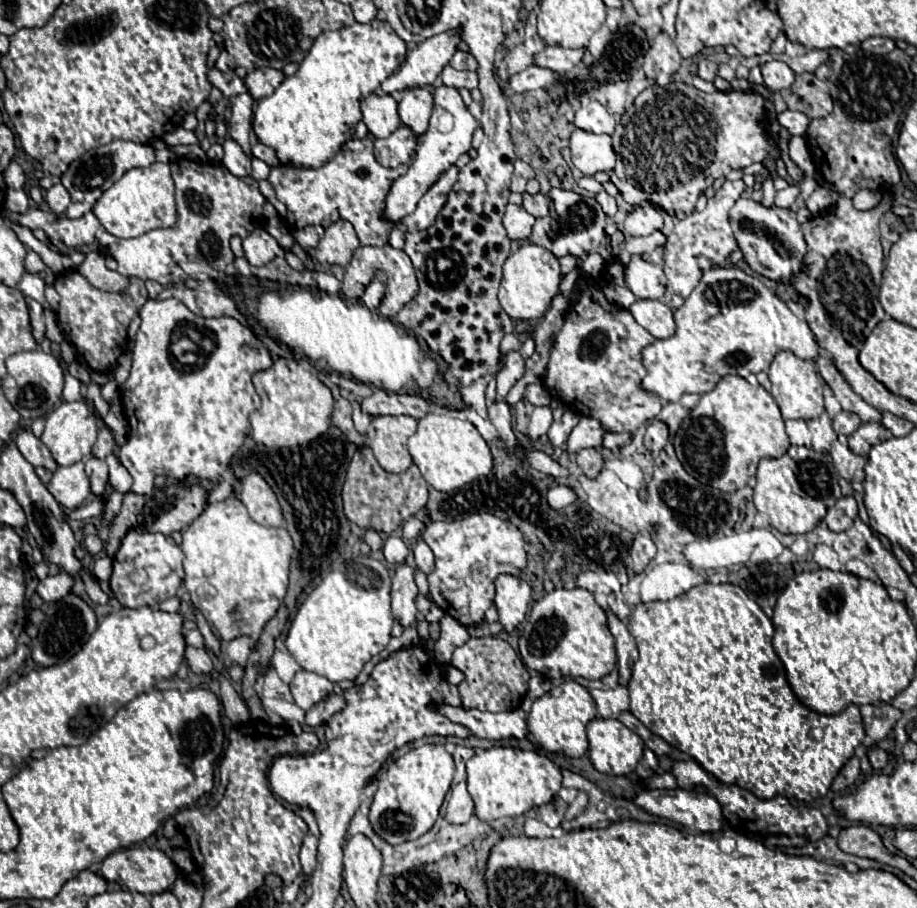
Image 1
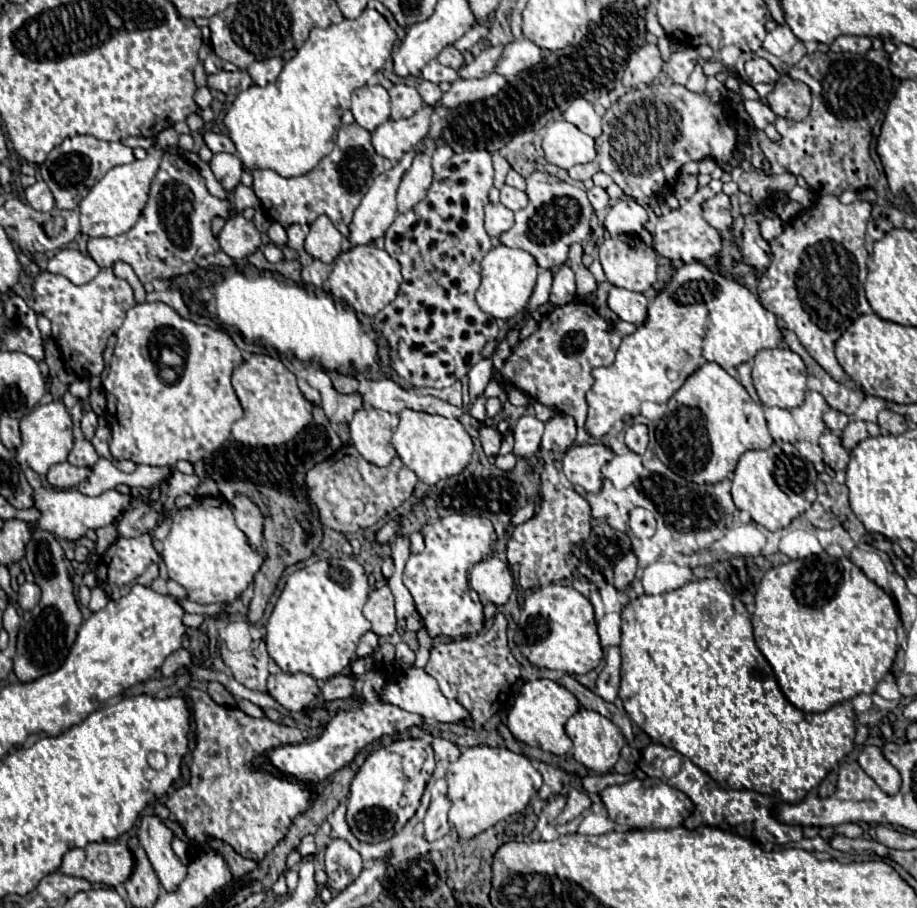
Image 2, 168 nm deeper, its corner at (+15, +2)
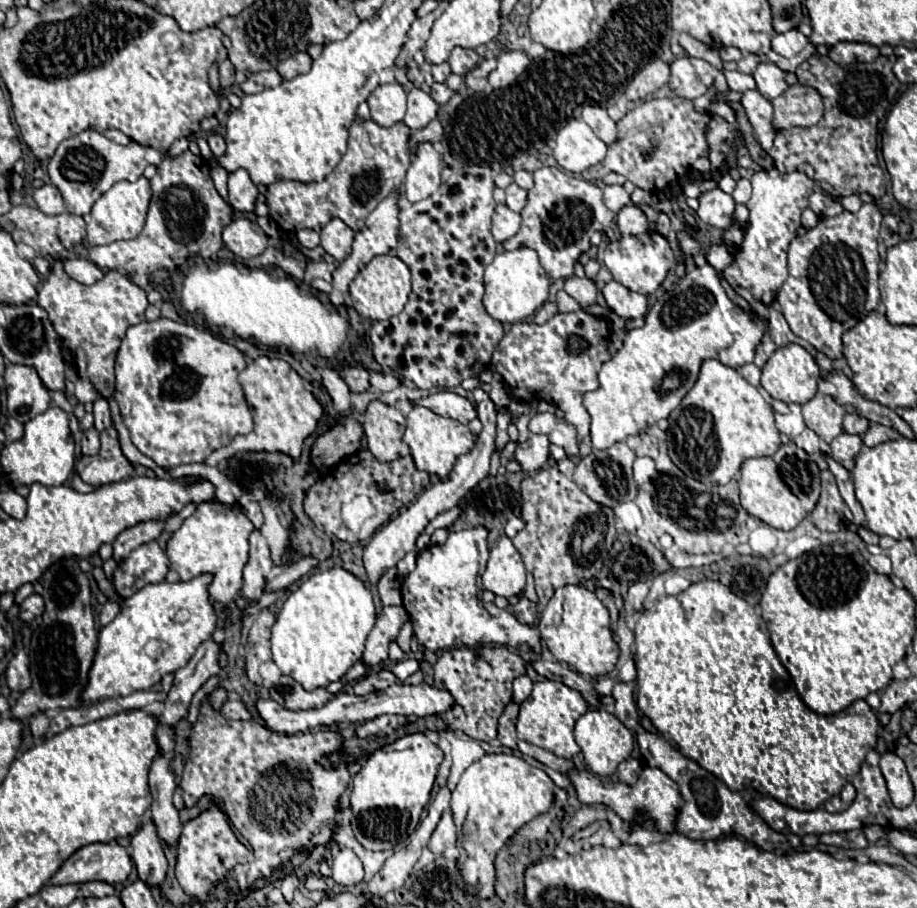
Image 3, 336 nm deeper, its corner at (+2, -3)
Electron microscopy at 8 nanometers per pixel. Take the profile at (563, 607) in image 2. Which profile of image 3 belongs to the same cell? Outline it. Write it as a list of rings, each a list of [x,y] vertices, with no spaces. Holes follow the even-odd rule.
[[[567,585],[555,591],[539,619],[541,639],[559,663],[569,665],[581,675],[607,675],[615,669],[619,659],[619,645],[609,627],[609,611],[593,591],[581,585]]]

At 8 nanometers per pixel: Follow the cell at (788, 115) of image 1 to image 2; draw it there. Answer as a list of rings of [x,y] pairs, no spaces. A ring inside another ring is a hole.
[[[744,100],[744,108],[750,114],[750,118],[754,120],[758,130],[764,130],[768,124],[776,124],[776,114],[770,110],[770,106],[758,102],[758,100]]]

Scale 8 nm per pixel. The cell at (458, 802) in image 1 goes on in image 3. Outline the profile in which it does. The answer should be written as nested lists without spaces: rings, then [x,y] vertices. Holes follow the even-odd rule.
[[[447,809],[443,815],[441,815],[441,821],[437,825],[437,829],[433,831],[431,835],[431,841],[429,841],[429,849],[439,855],[443,853],[447,847],[453,847],[457,841],[457,831],[455,831],[455,823],[453,823],[453,817],[451,817],[451,811]]]

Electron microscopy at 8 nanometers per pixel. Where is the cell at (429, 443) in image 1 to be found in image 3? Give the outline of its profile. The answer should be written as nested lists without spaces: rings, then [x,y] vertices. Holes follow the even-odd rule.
[[[413,405],[411,413],[407,415],[407,429],[403,441],[411,447],[411,457],[415,459],[417,469],[437,475],[441,479],[445,479],[451,473],[457,457],[467,453],[475,445],[475,437],[471,435],[467,425],[449,417],[441,417],[421,405]]]

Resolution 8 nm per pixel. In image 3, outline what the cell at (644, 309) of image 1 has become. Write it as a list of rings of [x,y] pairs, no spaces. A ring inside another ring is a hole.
[[[607,281],[601,289],[607,305],[621,317],[627,319],[639,319],[645,317],[649,305],[647,305],[647,297],[643,297],[641,293],[633,293],[627,287],[623,287],[617,281]]]

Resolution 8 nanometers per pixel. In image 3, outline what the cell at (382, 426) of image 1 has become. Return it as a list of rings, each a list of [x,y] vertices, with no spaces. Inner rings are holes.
[[[371,401],[363,417],[367,447],[379,461],[395,461],[409,455],[409,445],[403,441],[405,417],[383,401]]]

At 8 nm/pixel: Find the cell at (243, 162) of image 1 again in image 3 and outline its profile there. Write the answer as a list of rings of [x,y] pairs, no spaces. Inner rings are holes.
[[[243,169],[229,175],[229,203],[235,213],[253,213],[257,195],[257,187],[249,181],[249,175]]]

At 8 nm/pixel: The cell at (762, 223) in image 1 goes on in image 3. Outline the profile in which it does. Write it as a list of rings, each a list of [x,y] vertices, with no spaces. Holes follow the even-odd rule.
[[[721,189],[703,191],[699,195],[697,215],[707,225],[713,225],[713,227],[725,231],[733,223],[733,211],[735,211],[733,197]]]

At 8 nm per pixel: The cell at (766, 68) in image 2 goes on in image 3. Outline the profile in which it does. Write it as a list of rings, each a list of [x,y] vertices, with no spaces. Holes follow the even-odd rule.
[[[759,63],[753,71],[753,79],[757,81],[757,91],[769,101],[789,87],[785,83],[785,71],[781,71],[775,63]]]

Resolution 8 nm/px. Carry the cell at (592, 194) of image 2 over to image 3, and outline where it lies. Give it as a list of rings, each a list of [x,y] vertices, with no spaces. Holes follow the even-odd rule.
[[[605,185],[603,193],[605,193],[605,205],[607,205],[613,213],[617,213],[621,207],[625,207],[625,205],[631,203],[627,191],[625,191],[621,185]]]

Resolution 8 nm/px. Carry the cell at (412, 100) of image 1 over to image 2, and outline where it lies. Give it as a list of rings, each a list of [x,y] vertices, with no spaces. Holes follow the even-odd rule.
[[[394,84],[390,90],[392,100],[392,120],[402,120],[414,116],[422,108],[422,98],[414,86],[408,84]]]

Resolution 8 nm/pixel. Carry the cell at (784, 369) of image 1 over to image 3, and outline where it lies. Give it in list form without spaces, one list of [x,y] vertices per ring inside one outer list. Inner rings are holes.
[[[787,343],[785,347],[777,347],[777,351],[767,359],[763,373],[761,373],[761,387],[773,397],[783,403],[805,403],[813,399],[817,393],[817,383],[821,377],[821,369],[811,357],[809,351],[805,351],[801,345]]]

